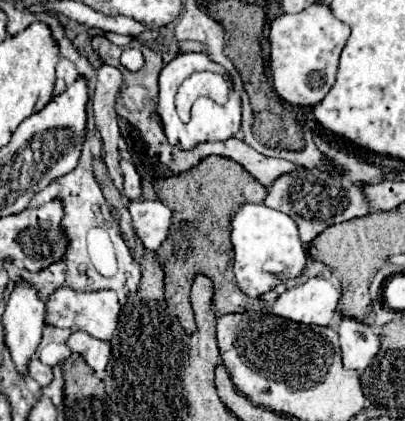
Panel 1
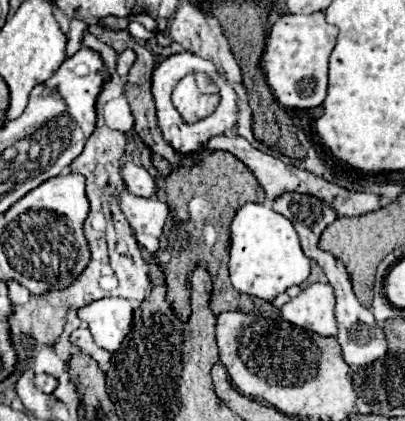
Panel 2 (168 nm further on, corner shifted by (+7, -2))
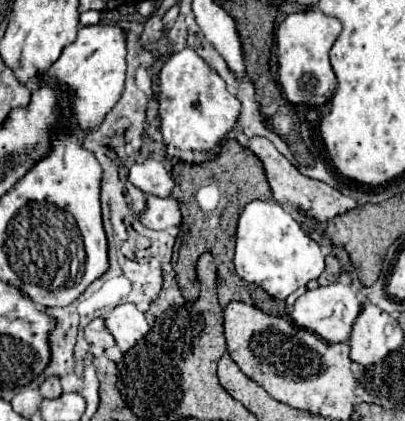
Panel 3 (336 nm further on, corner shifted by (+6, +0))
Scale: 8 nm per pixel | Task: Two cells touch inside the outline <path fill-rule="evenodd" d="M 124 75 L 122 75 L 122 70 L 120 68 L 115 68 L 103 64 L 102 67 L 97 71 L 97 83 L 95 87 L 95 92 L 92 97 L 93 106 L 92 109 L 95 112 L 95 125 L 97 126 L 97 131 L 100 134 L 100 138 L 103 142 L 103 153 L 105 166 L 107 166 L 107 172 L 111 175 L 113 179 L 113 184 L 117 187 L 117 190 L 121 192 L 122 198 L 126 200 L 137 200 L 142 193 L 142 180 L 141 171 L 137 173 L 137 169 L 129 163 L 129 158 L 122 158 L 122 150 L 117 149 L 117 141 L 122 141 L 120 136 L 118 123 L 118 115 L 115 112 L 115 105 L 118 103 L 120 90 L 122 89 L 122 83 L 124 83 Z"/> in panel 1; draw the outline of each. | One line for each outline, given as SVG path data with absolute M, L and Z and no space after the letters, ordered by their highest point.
M103 64L97 71L97 83L92 97L92 109L95 112L95 125L103 142L103 153L107 172L113 179L113 184L122 192L123 177L120 171L122 150L117 149L117 141L122 141L115 105L118 103L124 75L120 68Z
M120 158L120 171L123 177L122 198L126 200L137 200L142 193L141 171L129 163L129 158Z

